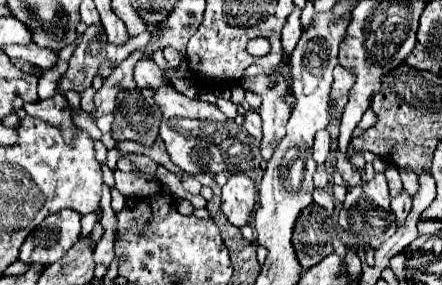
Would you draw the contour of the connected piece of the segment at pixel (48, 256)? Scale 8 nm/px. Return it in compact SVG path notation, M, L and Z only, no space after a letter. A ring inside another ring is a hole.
M62 210L42 220L42 224L28 234L20 248L20 260L26 264L52 264L60 260L66 250L80 238L80 214Z

